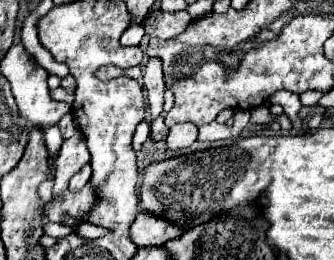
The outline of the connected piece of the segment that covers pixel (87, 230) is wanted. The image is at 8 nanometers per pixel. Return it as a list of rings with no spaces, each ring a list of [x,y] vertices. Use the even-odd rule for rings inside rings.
[[[83,222],[76,227],[77,233],[86,239],[96,239],[107,234],[108,230],[94,224]]]

